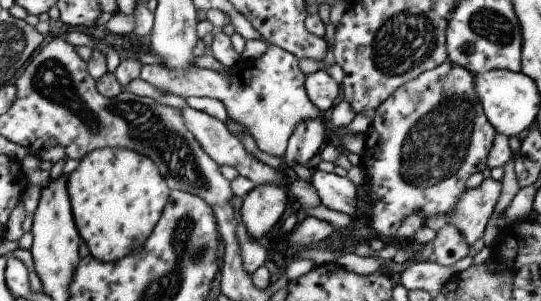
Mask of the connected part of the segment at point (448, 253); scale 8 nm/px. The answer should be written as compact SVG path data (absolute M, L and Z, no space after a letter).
M448 225L437 232L437 237L433 239L434 252L432 256L437 264L450 267L456 261L468 256L469 245L456 227Z

